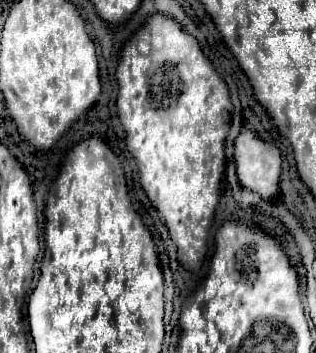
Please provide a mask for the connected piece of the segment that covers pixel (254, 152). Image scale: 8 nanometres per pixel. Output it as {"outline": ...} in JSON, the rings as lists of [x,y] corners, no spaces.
{"outline":[[[242,127],[234,147],[234,161],[238,181],[244,189],[270,201],[280,197],[282,157],[278,147],[272,147],[270,143],[258,139],[248,127]]]}

